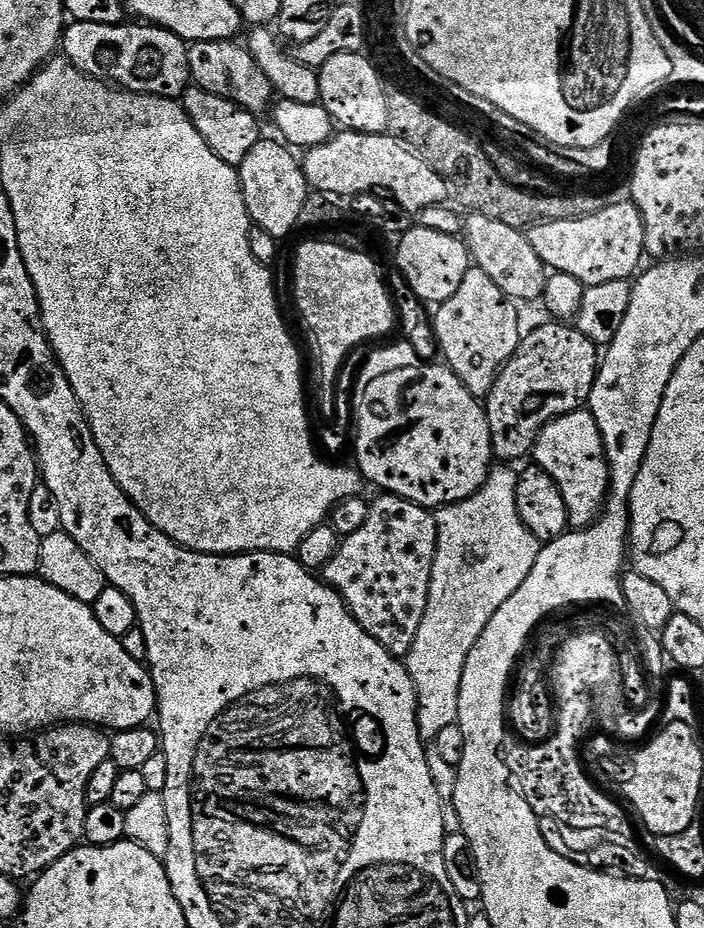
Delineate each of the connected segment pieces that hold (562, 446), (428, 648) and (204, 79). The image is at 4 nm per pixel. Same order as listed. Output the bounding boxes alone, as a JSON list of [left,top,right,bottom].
[[534,410,608,529],[406,466,542,742],[189,41,274,118]]

